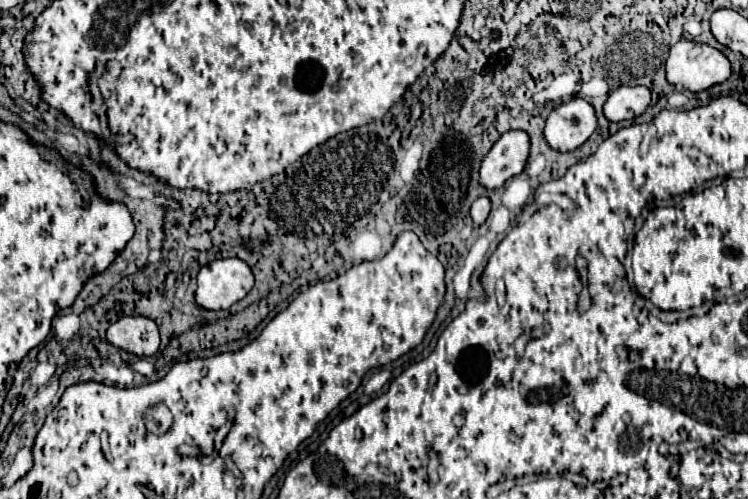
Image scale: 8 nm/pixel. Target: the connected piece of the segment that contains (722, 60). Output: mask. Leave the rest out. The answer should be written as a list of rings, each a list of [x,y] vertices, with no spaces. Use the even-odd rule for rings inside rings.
[[[679,40],[667,58],[667,80],[691,92],[707,90],[731,76],[731,64],[723,52],[709,44]]]

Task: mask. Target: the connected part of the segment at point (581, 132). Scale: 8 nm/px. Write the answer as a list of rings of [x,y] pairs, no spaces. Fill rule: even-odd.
[[[573,98],[555,108],[545,124],[545,140],[551,148],[569,152],[579,148],[597,128],[593,106],[583,98]]]

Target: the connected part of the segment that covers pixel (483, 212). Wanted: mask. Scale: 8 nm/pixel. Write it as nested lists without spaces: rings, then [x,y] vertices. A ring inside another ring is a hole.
[[[485,196],[477,198],[477,200],[471,204],[471,218],[473,218],[475,226],[481,226],[481,224],[487,220],[489,210],[491,210],[491,202],[489,202],[489,198],[485,198]]]

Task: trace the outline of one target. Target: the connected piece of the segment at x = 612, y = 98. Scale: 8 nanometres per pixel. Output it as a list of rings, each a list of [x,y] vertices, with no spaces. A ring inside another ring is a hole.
[[[619,86],[613,90],[603,106],[603,112],[607,120],[621,122],[621,120],[633,120],[641,116],[649,106],[649,88],[645,86]]]

